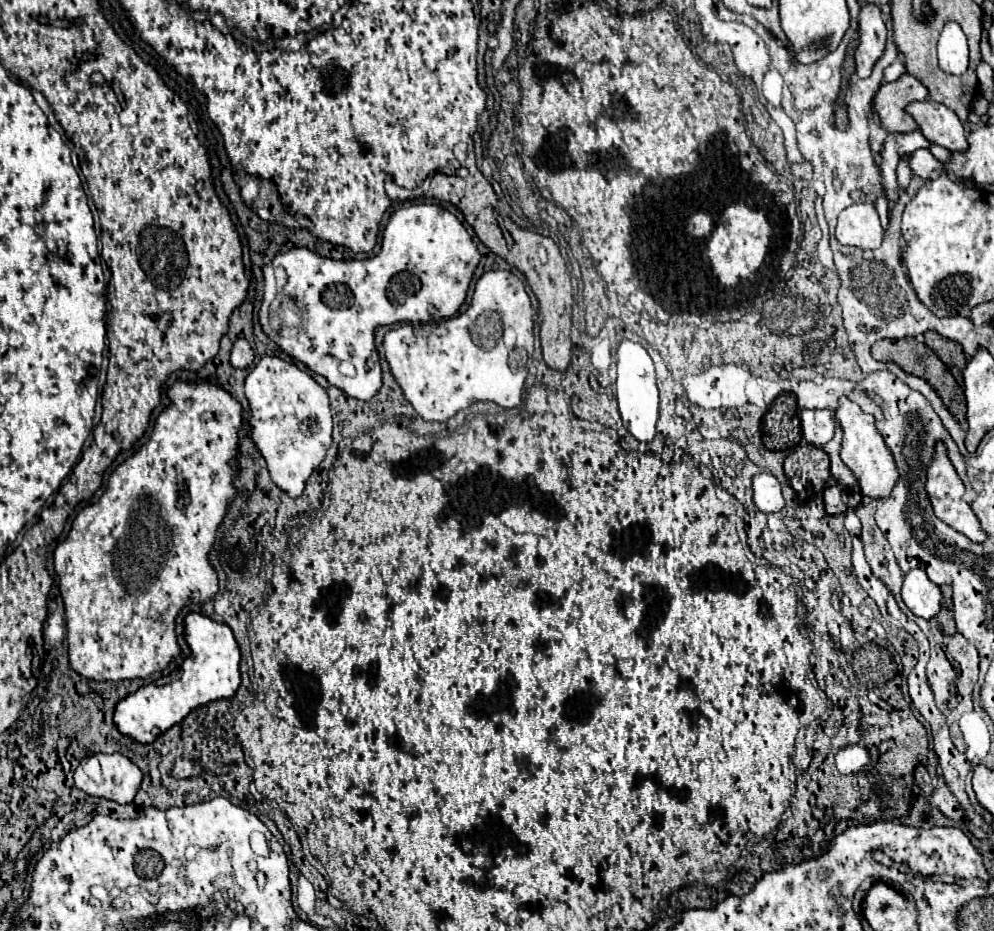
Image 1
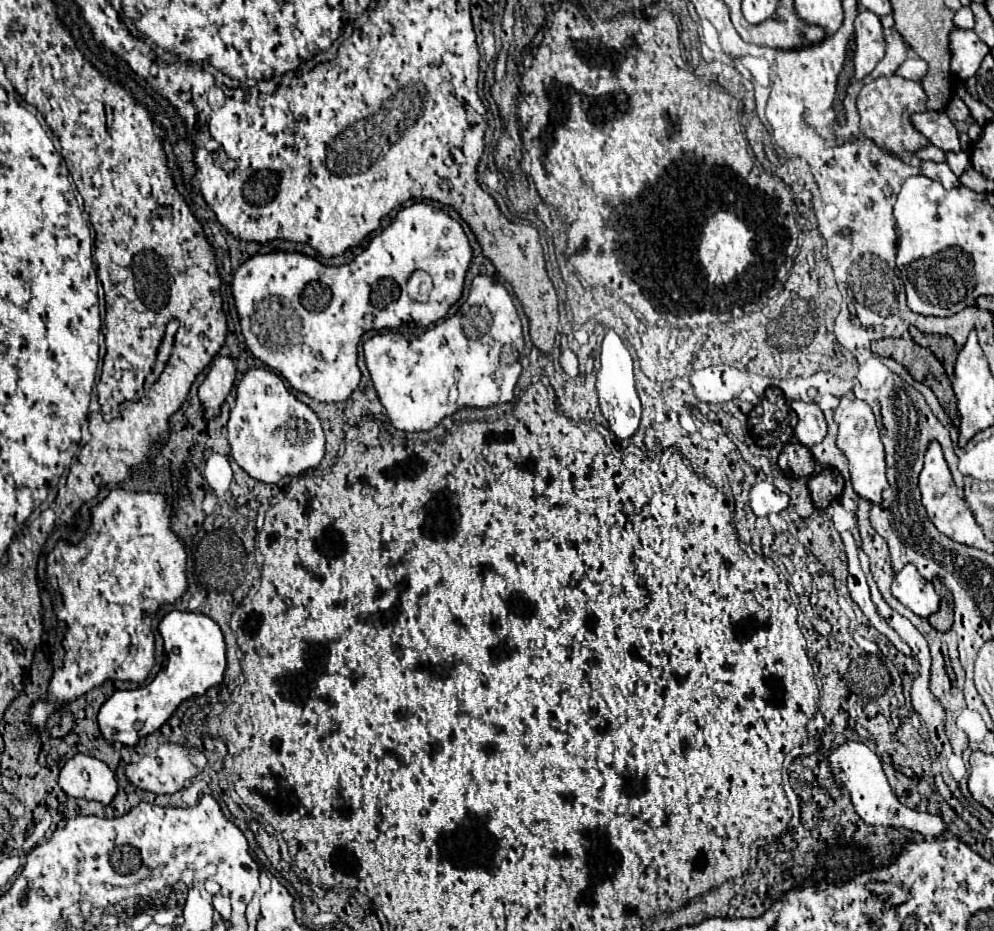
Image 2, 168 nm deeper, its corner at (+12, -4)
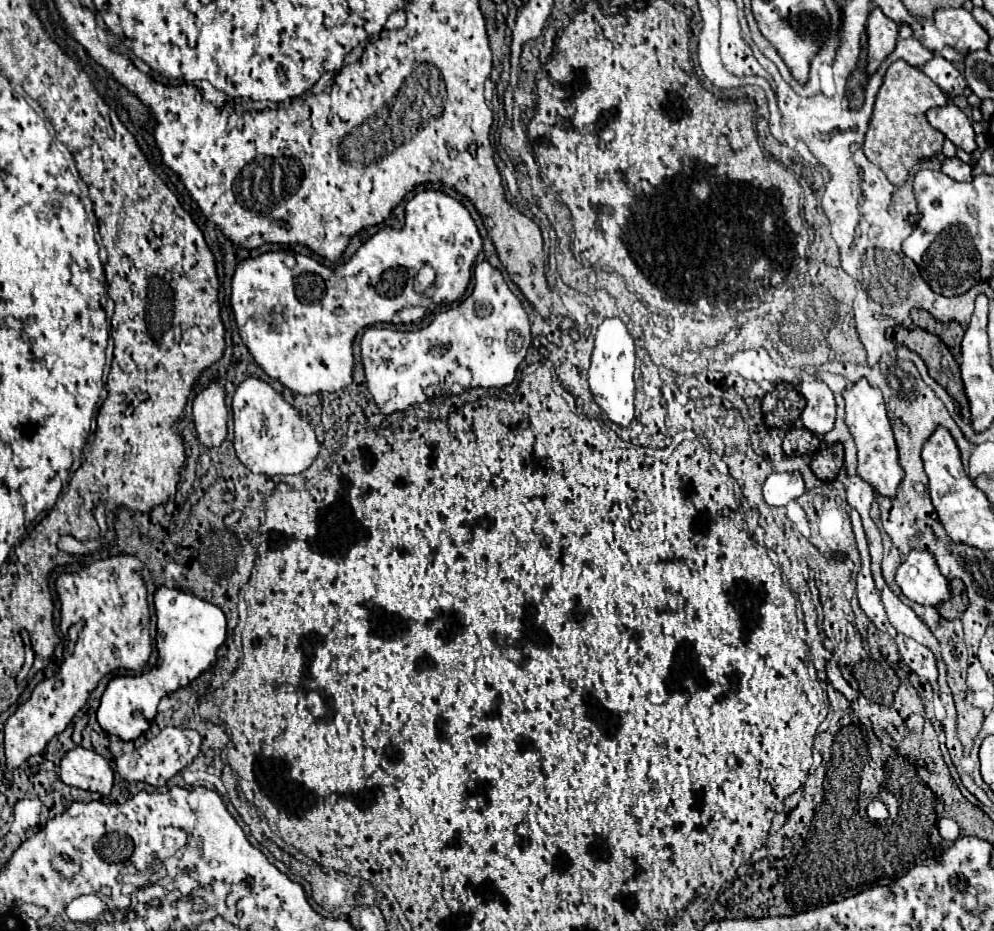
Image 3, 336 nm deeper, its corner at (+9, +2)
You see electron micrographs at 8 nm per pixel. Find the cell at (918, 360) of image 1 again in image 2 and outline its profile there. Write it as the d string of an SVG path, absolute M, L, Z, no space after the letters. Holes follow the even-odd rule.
M884 338L872 342L872 352L880 356L894 358L900 362L914 380L926 384L932 388L936 398L940 400L946 414L954 420L954 424L960 424L960 414L956 408L956 396L952 392L952 384L944 372L944 366L940 360L924 346L918 346L912 338Z

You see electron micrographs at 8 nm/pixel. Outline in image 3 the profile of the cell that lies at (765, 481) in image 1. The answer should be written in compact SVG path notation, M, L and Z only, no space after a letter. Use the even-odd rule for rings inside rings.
M773 472L763 484L763 496L769 506L787 506L791 500L799 498L805 490L803 478L799 472L779 474Z

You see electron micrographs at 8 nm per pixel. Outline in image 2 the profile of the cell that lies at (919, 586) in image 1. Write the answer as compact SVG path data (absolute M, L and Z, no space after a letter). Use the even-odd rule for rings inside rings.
M906 564L892 582L892 596L898 598L914 614L928 618L938 610L940 598L934 592L932 582L922 578L914 564Z

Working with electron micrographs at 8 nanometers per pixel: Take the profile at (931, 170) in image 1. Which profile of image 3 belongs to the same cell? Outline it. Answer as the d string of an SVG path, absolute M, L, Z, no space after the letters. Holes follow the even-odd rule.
M957 156L955 158L947 158L941 164L941 172L947 174L949 178L957 180L957 182L969 182L971 180L971 166L963 164Z

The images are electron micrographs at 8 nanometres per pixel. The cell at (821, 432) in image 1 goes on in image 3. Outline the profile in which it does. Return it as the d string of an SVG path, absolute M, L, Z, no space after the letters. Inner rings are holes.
M803 380L801 394L807 402L801 414L803 426L819 438L825 436L835 422L833 392L821 380Z

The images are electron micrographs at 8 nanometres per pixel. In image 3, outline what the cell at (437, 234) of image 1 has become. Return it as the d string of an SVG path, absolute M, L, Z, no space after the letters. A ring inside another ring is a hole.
M425 190L425 192L417 192L417 194L407 202L407 206L405 206L405 226L403 226L401 230L393 230L393 228L383 228L383 230L379 230L377 234L373 234L373 236L355 252L355 256L353 256L349 262L345 262L345 264L341 264L341 266L329 268L329 266L325 266L325 264L319 264L319 262L313 260L311 256L295 254L295 266L289 268L289 266L285 264L285 254L283 254L283 252L265 252L265 254L257 256L257 258L247 258L247 260L243 260L243 262L237 266L235 274L233 274L231 308L233 308L235 320L237 320L237 326L239 326L239 334L241 334L243 342L245 342L245 346L247 346L249 352L253 354L255 362L269 374L269 378L279 380L281 384L285 384L289 390L293 390L293 392L297 392L297 394L337 392L337 390L343 390L345 386L349 386L349 384L353 382L353 368L355 368L355 364L353 364L353 340L355 340L355 334L357 334L361 328L371 326L371 324L375 324L375 322L389 322L389 324L393 322L393 324L399 324L399 322L401 322L401 320L399 320L399 312L401 312L403 308L407 308L407 306L419 306L419 304L421 304L421 306L431 306L431 298L429 298L429 300L427 300L427 298L419 298L419 296L411 290L411 278L417 274L417 270L419 270L423 264L429 264L429 266L435 268L435 272L437 272L437 280L435 280L437 292L433 294L433 304L435 304L433 308L447 306L447 304L459 300L459 298L463 296L463 292L467 290L469 280L471 280L471 266L473 266L477 254L481 252L481 248L483 248L481 236L479 236L477 226L475 226L471 214L467 212L467 208L465 208L461 202L457 202L455 198L451 198L451 196L443 194L443 192Z

